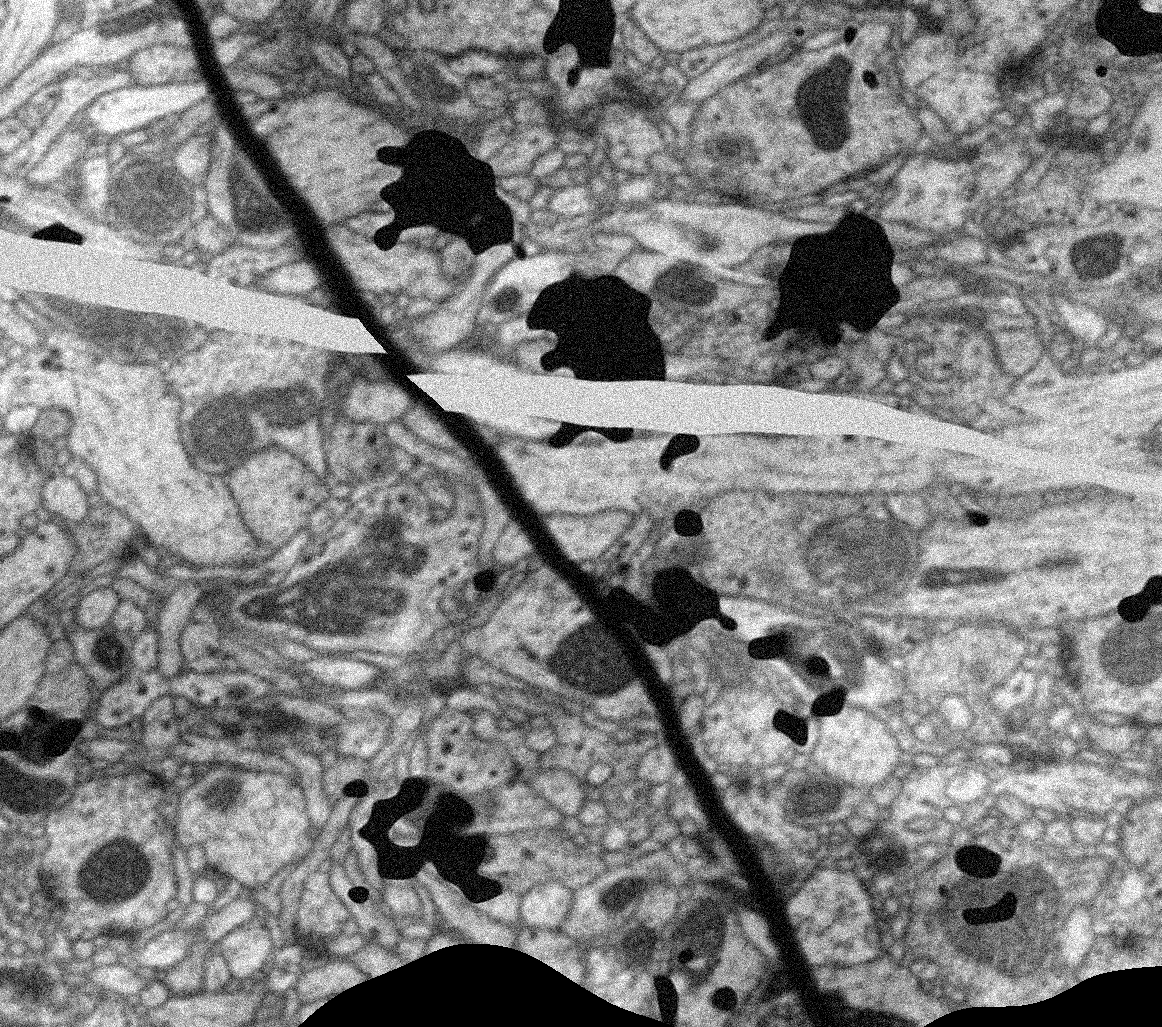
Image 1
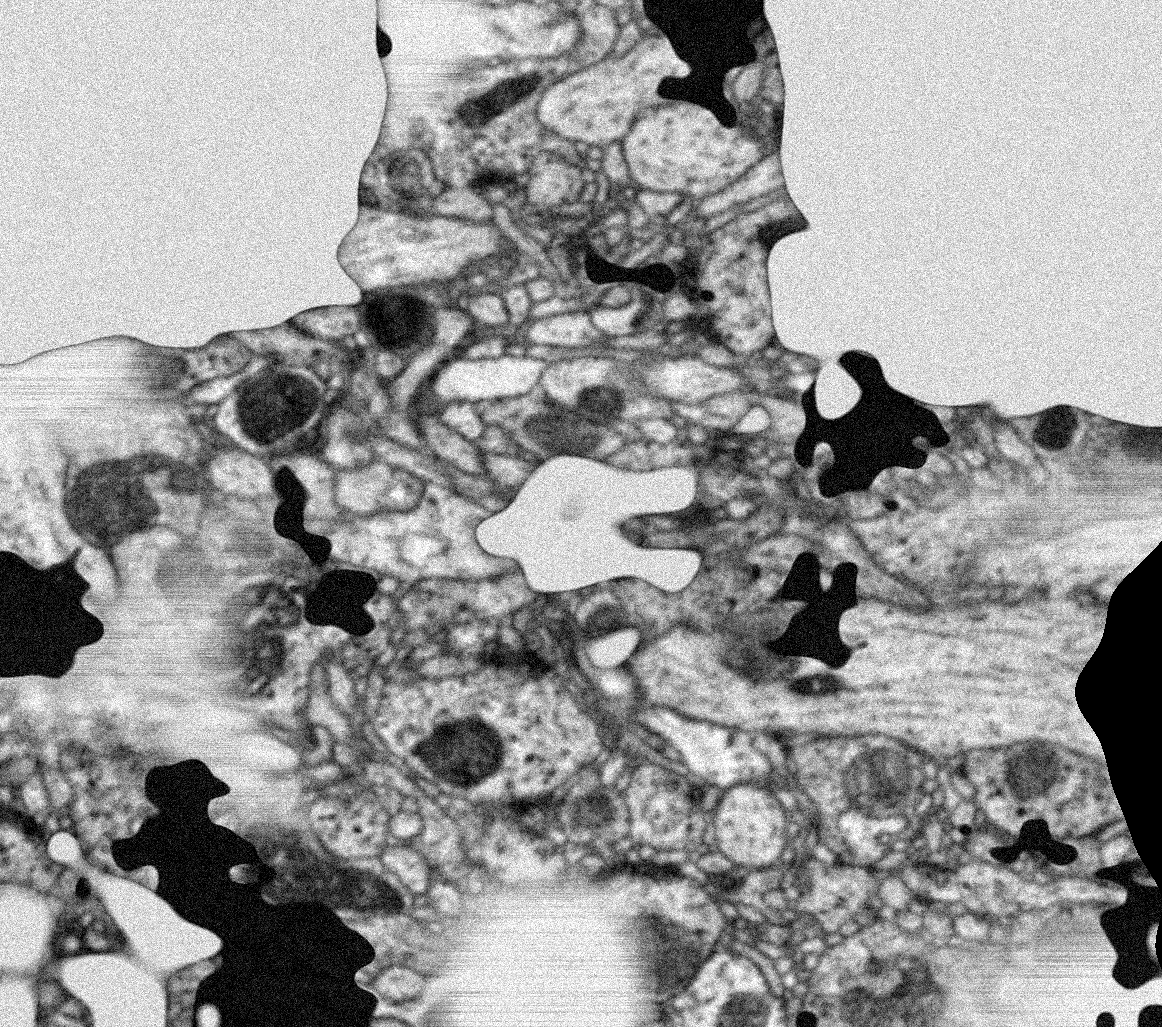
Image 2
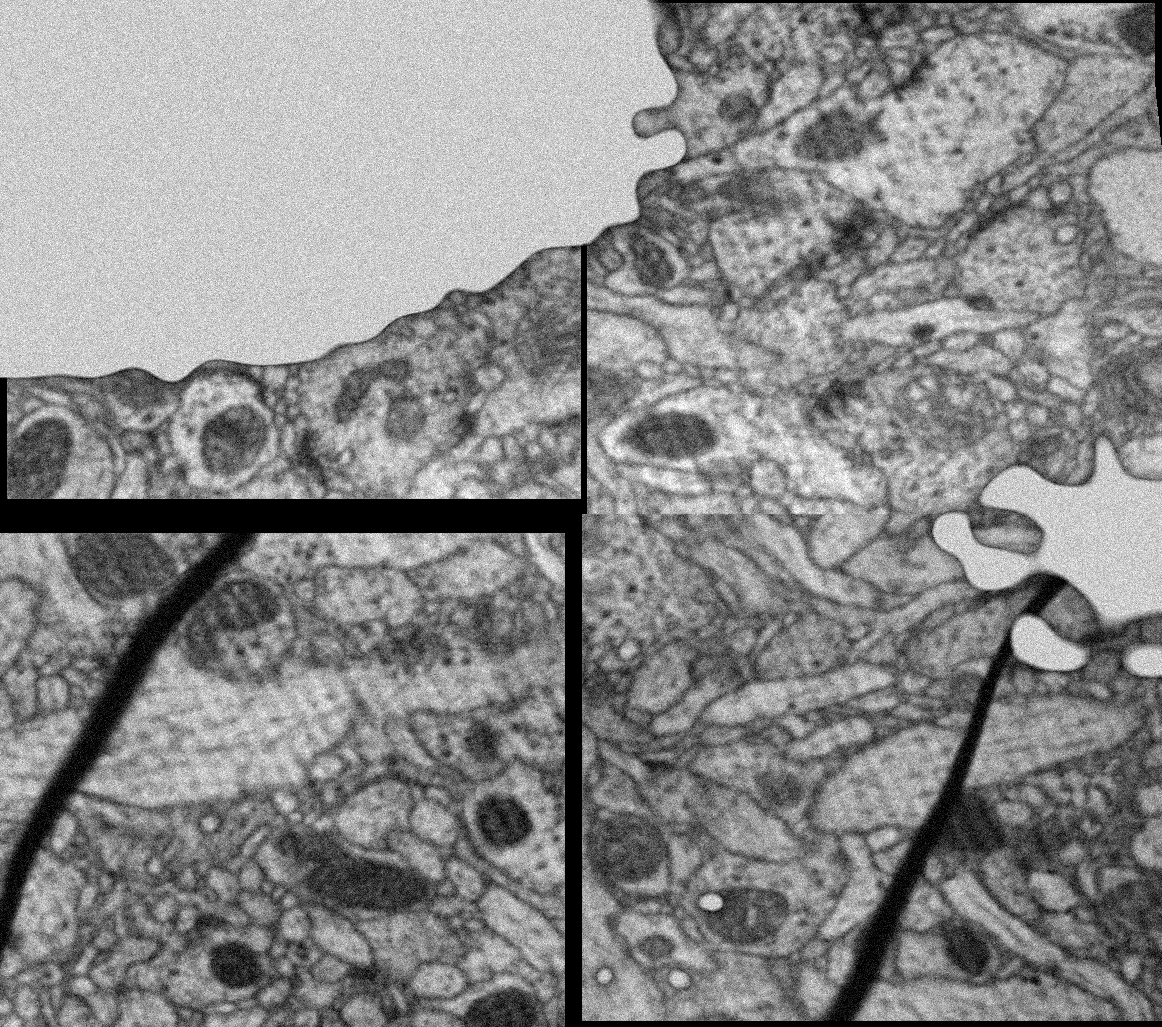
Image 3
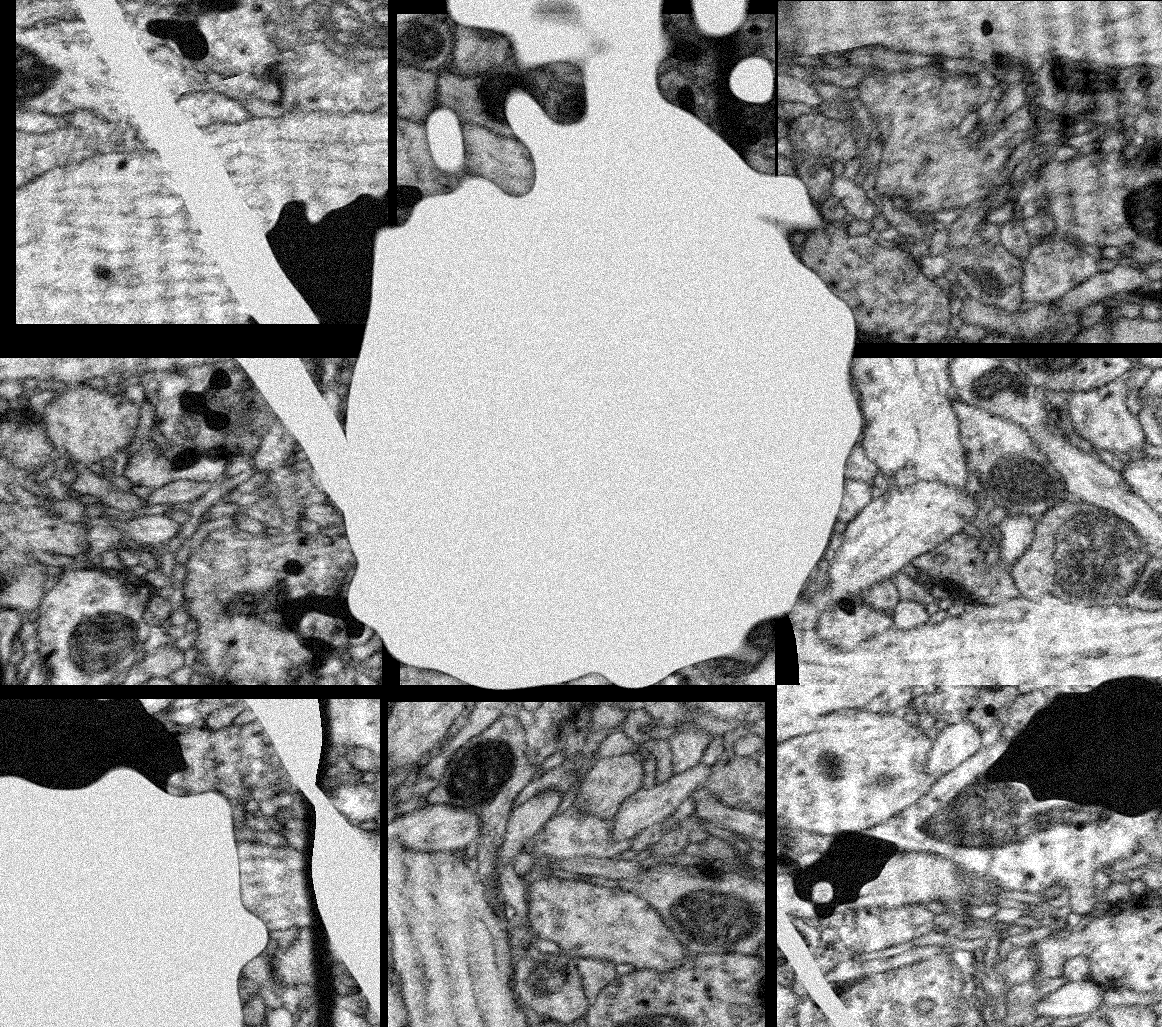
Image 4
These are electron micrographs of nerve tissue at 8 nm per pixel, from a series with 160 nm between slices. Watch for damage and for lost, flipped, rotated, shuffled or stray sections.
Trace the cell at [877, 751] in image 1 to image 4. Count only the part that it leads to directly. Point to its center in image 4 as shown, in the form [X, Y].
[86, 426]

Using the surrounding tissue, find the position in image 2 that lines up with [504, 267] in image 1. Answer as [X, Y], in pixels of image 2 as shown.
[438, 366]

